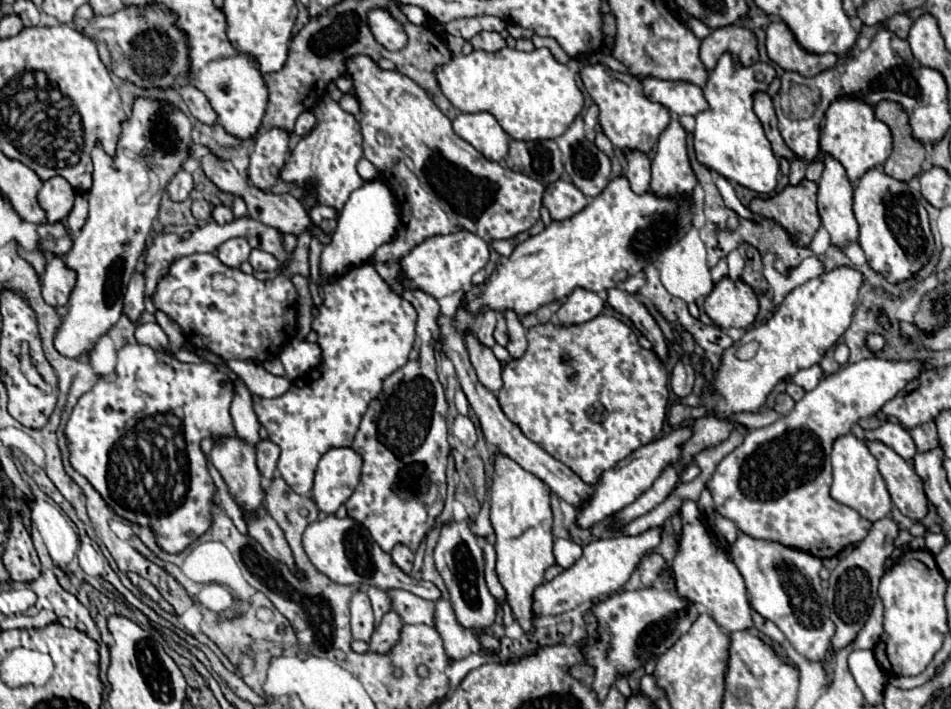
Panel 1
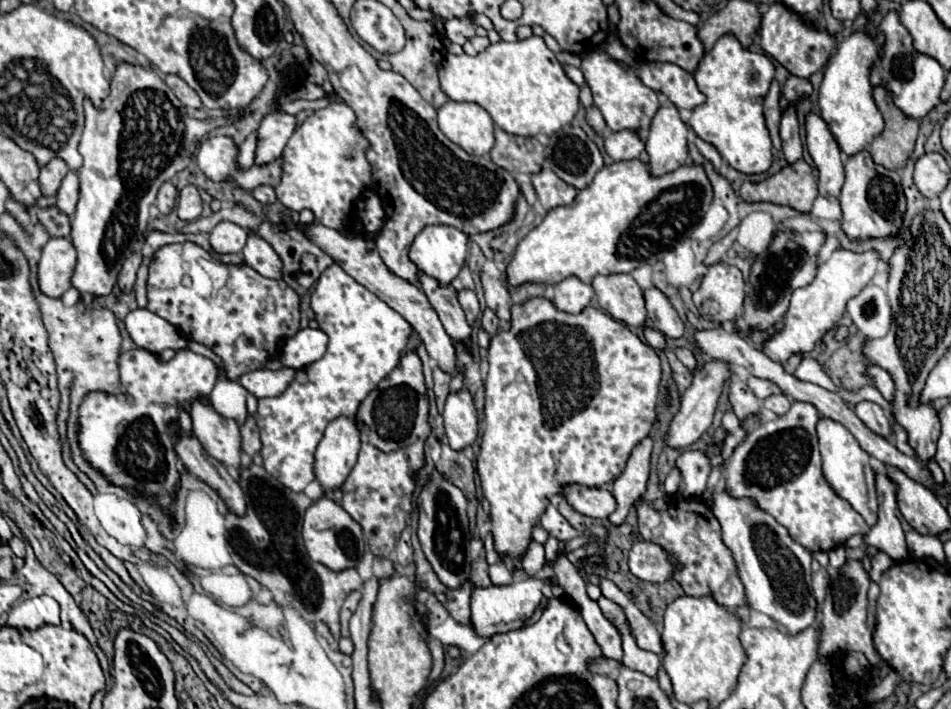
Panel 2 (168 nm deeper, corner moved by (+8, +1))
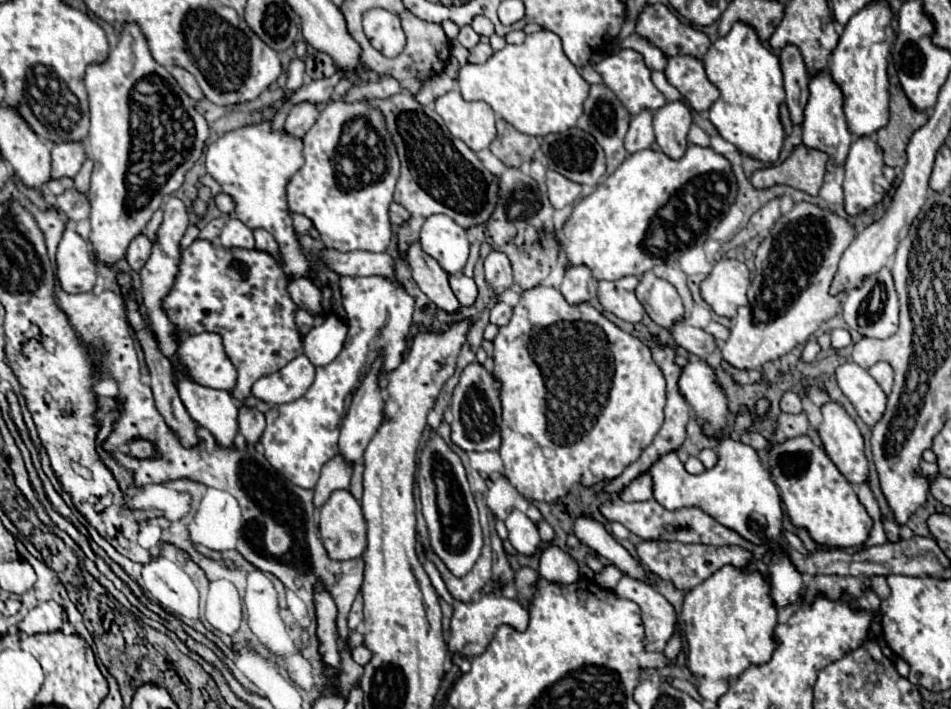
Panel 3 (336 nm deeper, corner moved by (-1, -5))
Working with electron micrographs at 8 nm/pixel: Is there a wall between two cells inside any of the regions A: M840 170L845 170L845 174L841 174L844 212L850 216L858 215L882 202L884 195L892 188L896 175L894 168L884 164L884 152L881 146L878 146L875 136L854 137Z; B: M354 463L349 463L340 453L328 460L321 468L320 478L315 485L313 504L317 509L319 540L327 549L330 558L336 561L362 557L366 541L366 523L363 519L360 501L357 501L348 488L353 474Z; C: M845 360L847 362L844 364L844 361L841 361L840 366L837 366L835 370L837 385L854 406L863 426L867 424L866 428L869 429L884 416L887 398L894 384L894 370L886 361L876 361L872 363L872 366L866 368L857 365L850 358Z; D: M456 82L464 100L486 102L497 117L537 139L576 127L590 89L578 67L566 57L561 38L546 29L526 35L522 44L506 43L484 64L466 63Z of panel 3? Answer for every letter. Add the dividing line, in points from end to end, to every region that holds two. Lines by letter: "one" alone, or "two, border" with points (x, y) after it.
A: one
B: two, border (347, 489), (336, 489), (319, 510)
C: two, border (867, 368), (868, 373), (887, 395)
D: one

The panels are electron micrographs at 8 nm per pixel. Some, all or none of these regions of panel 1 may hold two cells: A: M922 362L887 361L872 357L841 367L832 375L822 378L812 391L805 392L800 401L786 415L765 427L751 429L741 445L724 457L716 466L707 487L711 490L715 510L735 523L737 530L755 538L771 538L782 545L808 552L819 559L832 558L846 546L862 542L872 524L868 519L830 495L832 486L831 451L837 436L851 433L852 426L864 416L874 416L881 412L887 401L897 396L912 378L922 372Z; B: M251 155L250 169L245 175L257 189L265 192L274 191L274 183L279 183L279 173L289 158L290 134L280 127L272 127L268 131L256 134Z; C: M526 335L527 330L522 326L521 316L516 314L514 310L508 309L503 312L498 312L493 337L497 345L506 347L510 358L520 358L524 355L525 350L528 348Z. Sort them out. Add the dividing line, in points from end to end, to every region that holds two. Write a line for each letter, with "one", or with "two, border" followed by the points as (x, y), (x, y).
A: one
B: one
C: two, border (503, 312), (508, 338), (506, 346)

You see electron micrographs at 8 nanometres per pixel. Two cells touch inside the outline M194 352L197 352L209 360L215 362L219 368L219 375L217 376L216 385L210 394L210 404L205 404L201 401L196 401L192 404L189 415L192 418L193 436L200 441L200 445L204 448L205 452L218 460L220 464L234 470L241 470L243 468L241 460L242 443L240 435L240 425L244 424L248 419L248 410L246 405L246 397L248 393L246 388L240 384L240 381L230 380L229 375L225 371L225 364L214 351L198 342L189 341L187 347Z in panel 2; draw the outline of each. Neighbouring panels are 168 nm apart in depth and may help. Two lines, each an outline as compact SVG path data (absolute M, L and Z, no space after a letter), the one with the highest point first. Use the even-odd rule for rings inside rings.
M189 341L187 348L200 355L204 355L204 357L208 357L208 359L215 362L219 368L216 385L210 394L210 405L212 405L214 410L216 410L220 416L223 416L223 418L234 420L234 422L237 422L239 425L244 424L249 416L248 410L246 410L246 397L249 392L240 384L240 381L229 379L229 375L227 375L225 371L224 362L214 351L210 350L210 348L193 341Z
M196 401L189 412L193 424L193 436L200 441L205 452L220 464L234 470L243 468L240 425L223 418L210 404Z

